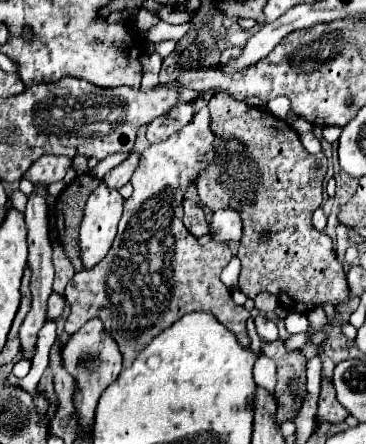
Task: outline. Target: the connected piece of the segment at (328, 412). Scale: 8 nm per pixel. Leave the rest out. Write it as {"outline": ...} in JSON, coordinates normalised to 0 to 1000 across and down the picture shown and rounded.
{"outline":[[[880,847],[880,883],[869,901],[869,941],[891,950],[934,950],[951,937],[951,923],[918,901],[918,878],[902,851]]]}

